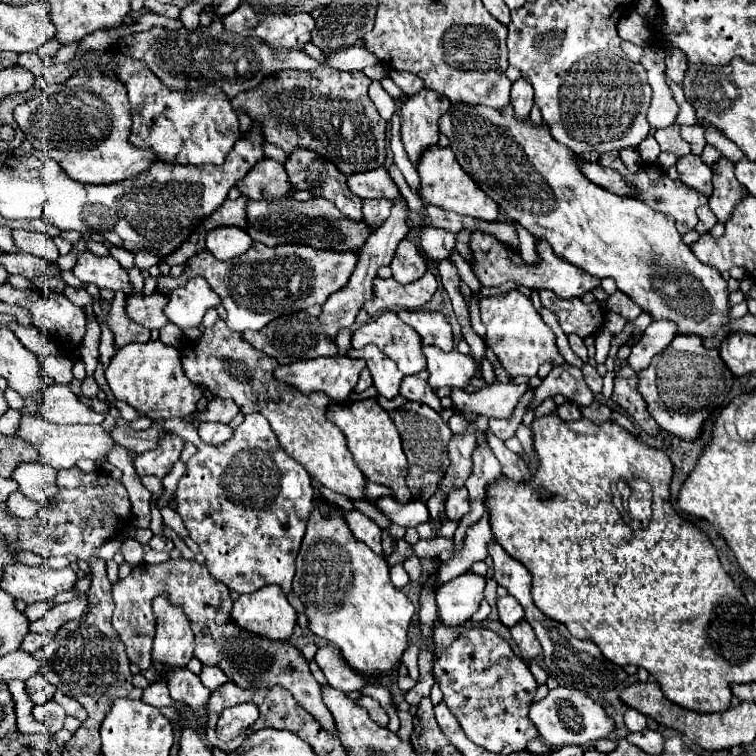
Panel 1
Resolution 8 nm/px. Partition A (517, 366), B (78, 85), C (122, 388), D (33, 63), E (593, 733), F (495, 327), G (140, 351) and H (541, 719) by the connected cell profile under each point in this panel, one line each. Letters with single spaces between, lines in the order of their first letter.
A F
B
C G
D
E H

